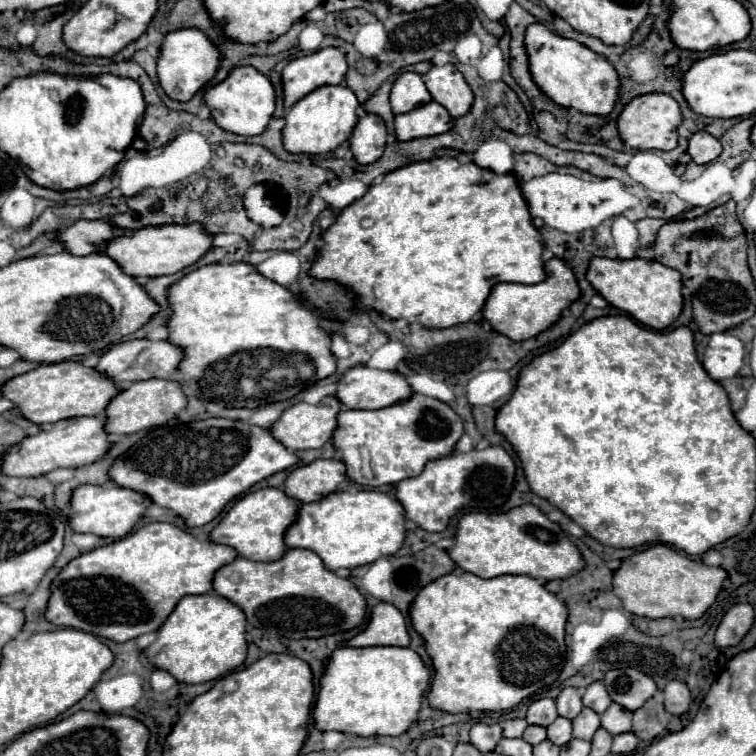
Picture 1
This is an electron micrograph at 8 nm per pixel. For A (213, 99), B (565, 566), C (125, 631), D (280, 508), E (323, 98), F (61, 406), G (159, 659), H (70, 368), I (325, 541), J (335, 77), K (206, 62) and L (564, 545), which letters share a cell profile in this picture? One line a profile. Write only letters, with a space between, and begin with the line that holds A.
A
B L
C
D
E
F H
G
I
J
K

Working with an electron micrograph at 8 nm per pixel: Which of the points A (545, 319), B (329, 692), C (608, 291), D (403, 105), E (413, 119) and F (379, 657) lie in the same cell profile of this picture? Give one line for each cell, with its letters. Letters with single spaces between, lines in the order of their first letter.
A
B F
C
D
E

